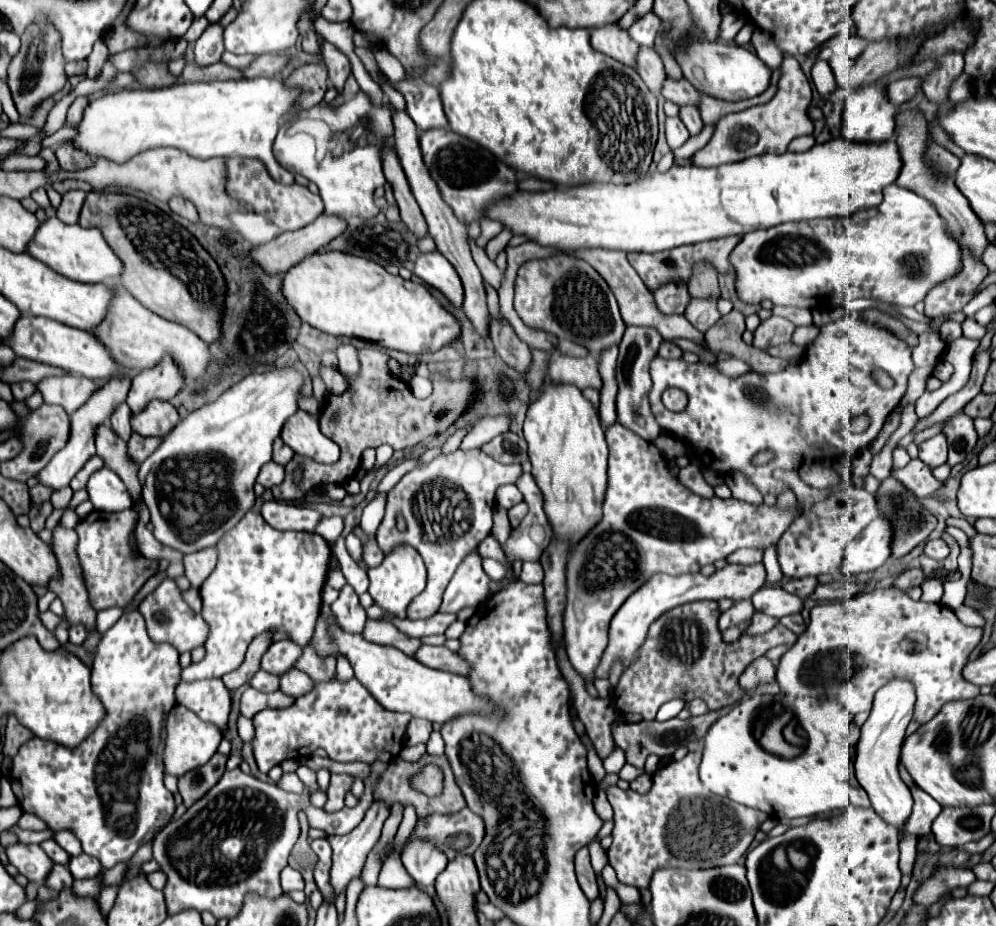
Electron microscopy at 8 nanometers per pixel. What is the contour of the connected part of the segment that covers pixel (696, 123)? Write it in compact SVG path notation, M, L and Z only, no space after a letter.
M680 107L680 119L690 131L690 135L698 135L702 131L702 117L696 107Z

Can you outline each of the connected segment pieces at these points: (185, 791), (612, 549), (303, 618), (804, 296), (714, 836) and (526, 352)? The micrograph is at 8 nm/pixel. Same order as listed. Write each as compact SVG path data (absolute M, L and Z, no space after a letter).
M216 753L204 767L198 767L196 771L188 771L188 775L182 775L178 779L178 791L186 807L202 799L202 795L206 795L220 781L220 777L226 771L226 761L228 755Z
M616 423L616 427L606 429L606 441L610 447L608 459L608 489L604 499L604 515L602 519L570 549L566 563L566 609L564 609L564 641L566 655L572 667L584 677L594 679L594 669L600 663L600 657L608 645L608 611L618 609L624 599L628 599L638 587L642 587L652 575L684 575L698 573L704 565L716 563L718 559L726 559L736 549L742 547L768 547L780 539L780 535L788 529L788 525L796 517L796 507L788 511L780 511L776 505L750 505L730 499L704 499L690 489L686 489L680 481L672 479L660 451L650 443L640 439L636 433L624 429Z
M248 511L238 525L224 535L218 545L218 565L210 573L210 577L200 587L202 597L202 617L208 623L208 639L204 643L206 657L200 663L192 663L182 671L182 681L198 681L198 679L218 679L244 661L246 647L256 635L262 633L286 633L300 647L310 645L316 623L320 619L322 605L322 587L326 583L330 571L330 545L316 533L300 533L300 531L276 531L270 527L258 511Z
M892 183L884 189L884 201L880 207L860 209L850 217L782 223L764 231L746 233L732 251L730 263L736 269L736 291L746 303L770 299L774 305L812 307L820 297L840 297L844 301L880 297L894 305L914 307L934 285L958 273L960 249L944 231L944 219L928 199Z
M690 751L682 761L670 761L672 767L660 767L652 781L652 789L646 795L640 795L632 789L622 791L620 787L610 787L606 791L608 801L614 809L614 829L612 829L612 847L608 849L608 861L614 867L618 879L632 887L648 887L650 877L660 867L682 867L682 869L708 869L736 863L750 847L760 823L768 819L768 815L732 803L730 799L718 797L710 793L702 781L698 779L698 757L702 753Z
M500 313L498 319L490 317L490 329L488 329L488 337L490 343L494 347L494 351L514 369L518 371L528 371L528 365L532 363L532 353L530 347L518 339L518 335L514 333L512 325L508 323L508 319Z

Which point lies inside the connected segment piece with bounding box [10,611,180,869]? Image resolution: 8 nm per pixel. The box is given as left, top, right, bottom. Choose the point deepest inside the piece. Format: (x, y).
(109, 791)

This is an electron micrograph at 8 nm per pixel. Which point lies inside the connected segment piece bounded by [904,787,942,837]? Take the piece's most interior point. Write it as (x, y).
(925, 810)

